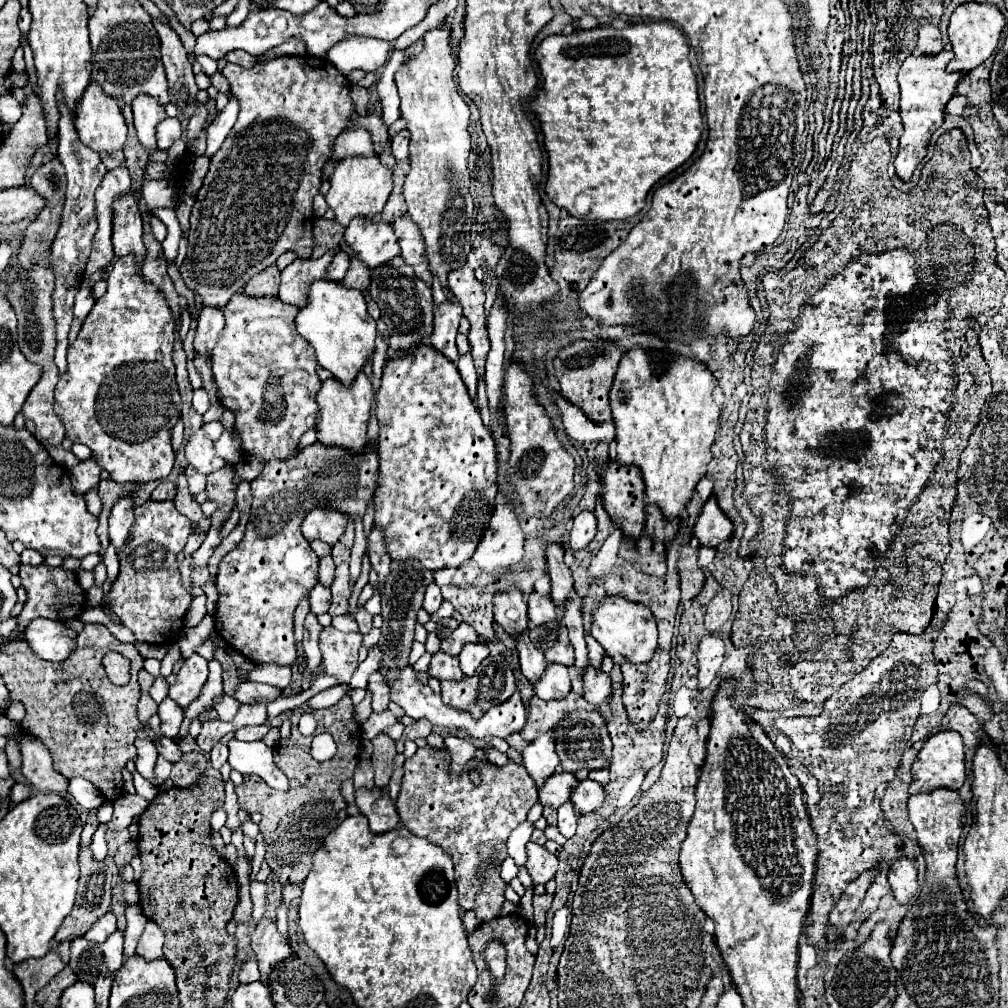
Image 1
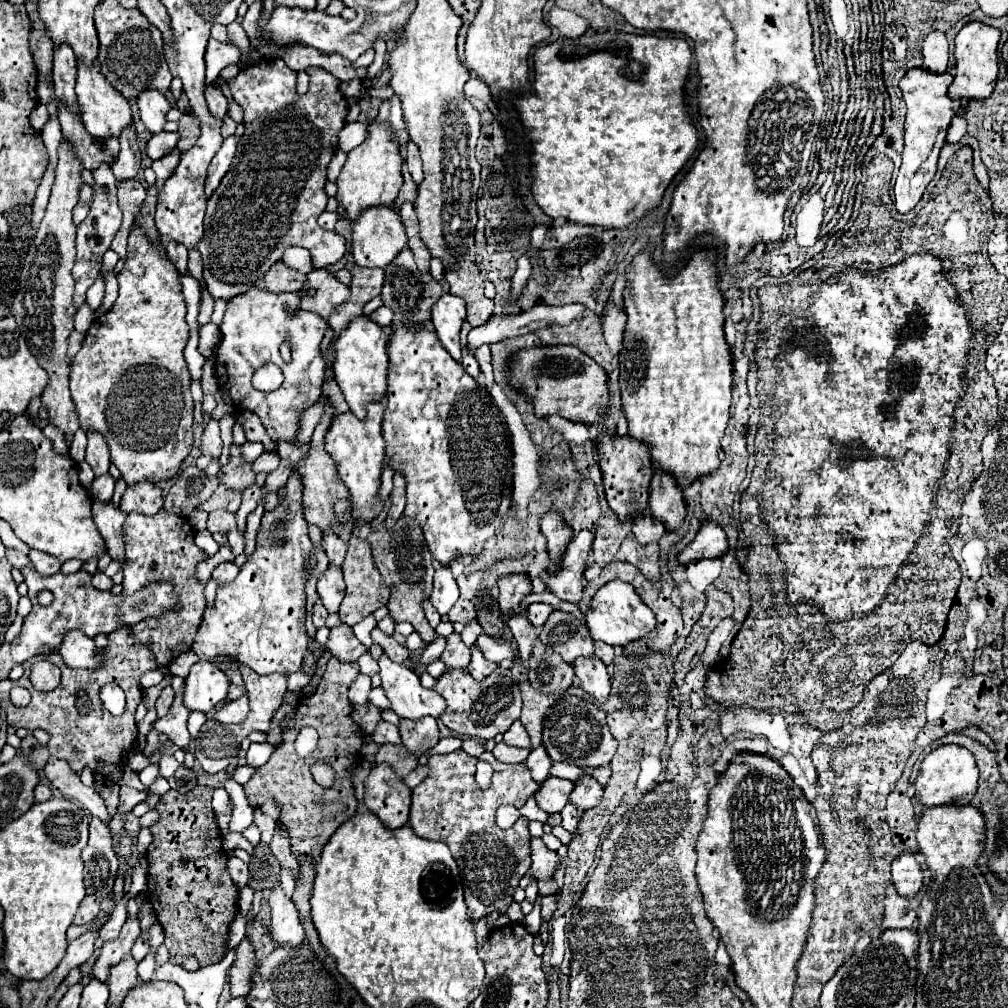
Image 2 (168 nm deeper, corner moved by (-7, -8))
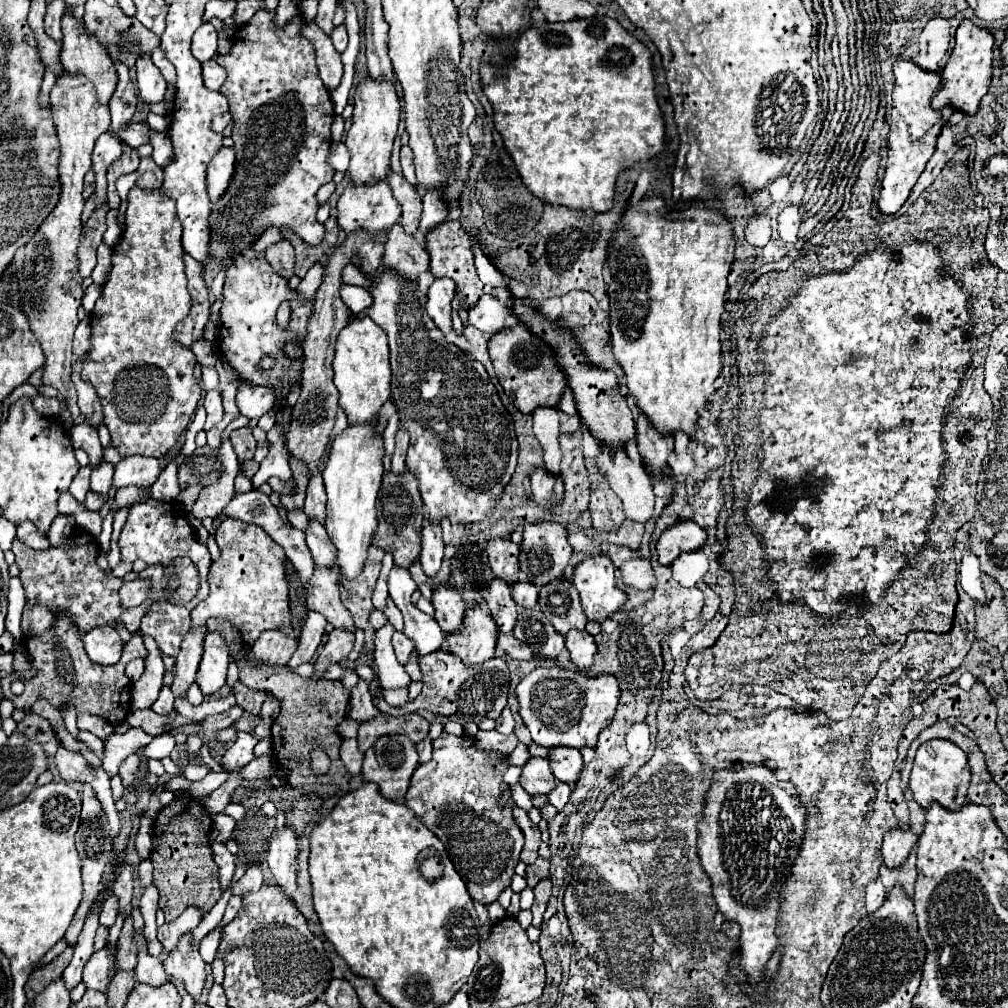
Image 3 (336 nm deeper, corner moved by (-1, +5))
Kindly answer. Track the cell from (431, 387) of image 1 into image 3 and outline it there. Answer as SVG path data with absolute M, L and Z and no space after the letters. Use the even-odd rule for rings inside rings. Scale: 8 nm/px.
M377 271L373 273L373 277L377 275L375 279L375 285L369 289L369 293L373 295L373 305L369 309L365 309L363 313L359 315L367 315L371 317L389 337L389 363L391 363L391 401L395 403L397 407L397 415L399 415L399 427L403 427L409 437L411 437L411 443L409 443L409 451L407 451L407 467L409 471L415 475L415 479L419 481L419 493L421 493L421 499L423 499L423 505L425 505L425 511L427 511L427 519L431 523L441 523L443 519L449 519L453 523L461 523L461 525L469 525L469 523L477 523L477 521L483 521L485 517L489 517L503 491L505 491L505 485L509 483L513 471L515 471L515 465L517 465L517 437L515 437L515 427L513 427L513 419L509 415L509 411L503 407L499 395L497 395L497 389L493 387L493 383L489 381L489 375L485 371L485 367L475 361L473 357L469 357L467 353L463 353L457 345L451 345L445 335L435 327L435 323L429 319L427 311L425 311L425 293L421 289L421 285L417 281L407 281L407 279L401 279L399 275L393 275L393 271Z

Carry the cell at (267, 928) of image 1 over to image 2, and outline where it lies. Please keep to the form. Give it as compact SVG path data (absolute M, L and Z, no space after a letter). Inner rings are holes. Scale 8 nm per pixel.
M275 886L269 896L271 904L271 936L277 942L277 946L293 944L299 946L305 938L303 924L299 922L297 908L289 896L285 896L281 886Z

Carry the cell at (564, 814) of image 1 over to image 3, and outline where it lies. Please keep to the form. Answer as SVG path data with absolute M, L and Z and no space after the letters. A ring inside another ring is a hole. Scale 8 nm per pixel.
M557 783L557 787L547 795L549 797L549 803L561 811L565 807L565 803L569 801L569 795L571 795L571 787L567 783Z

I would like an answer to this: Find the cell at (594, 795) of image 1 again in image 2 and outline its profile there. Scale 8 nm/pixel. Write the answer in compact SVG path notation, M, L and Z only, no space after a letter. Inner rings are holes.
M587 774L587 776L583 776L583 780L575 780L575 788L573 788L569 800L573 806L577 806L583 812L583 810L597 806L601 796L603 796L603 786L593 776Z

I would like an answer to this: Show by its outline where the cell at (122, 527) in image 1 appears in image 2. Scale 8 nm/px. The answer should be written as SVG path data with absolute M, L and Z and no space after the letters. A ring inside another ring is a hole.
M135 484L135 488L127 488L119 508L129 514L145 514L151 516L163 508L163 488L161 484Z

